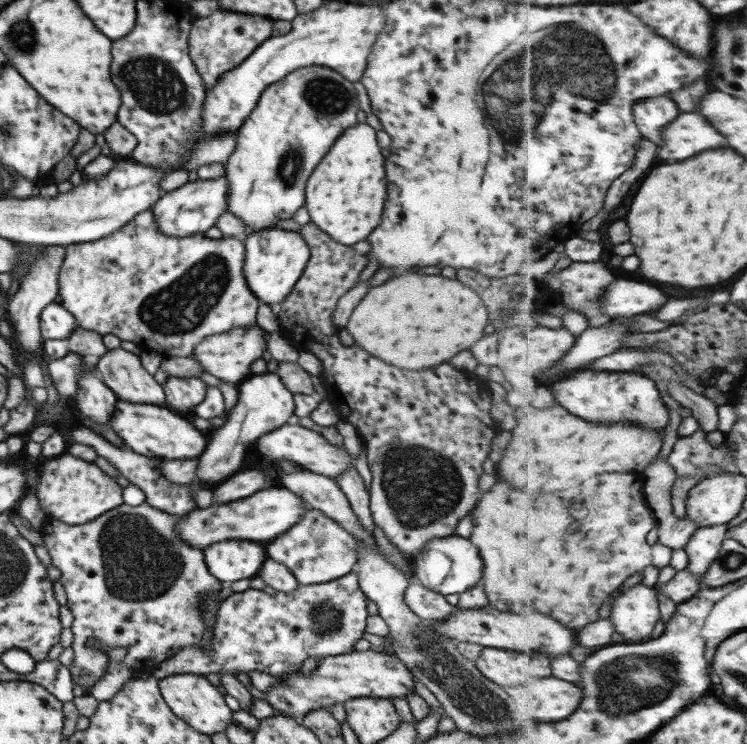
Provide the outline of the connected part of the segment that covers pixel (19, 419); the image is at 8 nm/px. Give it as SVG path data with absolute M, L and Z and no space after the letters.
M34 387L28 391L29 396L23 404L9 410L9 417L6 423L1 427L9 436L25 431L33 421L39 408L46 402L46 389L43 387Z

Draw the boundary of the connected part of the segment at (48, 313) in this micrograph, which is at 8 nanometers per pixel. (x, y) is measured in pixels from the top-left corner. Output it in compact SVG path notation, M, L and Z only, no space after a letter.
M50 302L41 309L38 316L39 330L42 340L60 341L76 327L76 320L60 303Z

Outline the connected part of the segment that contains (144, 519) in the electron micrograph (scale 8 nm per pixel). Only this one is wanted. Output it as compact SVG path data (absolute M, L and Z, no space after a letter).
M142 502L137 506L129 506L121 503L119 506L104 512L97 518L84 522L83 524L68 525L57 519L47 518L44 524L40 528L44 547L50 556L52 566L55 566L60 572L58 581L63 587L63 591L67 596L67 608L73 615L73 622L68 628L72 632L70 650L73 652L72 663L67 666L70 672L70 676L75 682L83 688L84 694L89 692L91 685L101 678L101 675L106 671L108 665L108 658L105 652L96 650L86 646L88 639L95 639L100 645L105 645L109 648L119 647L125 650L125 657L122 659L123 664L129 668L156 668L157 662L163 662L165 659L169 659L177 653L177 651L185 648L197 645L201 640L201 634L206 630L205 621L203 621L203 601L211 594L211 592L219 592L221 586L209 571L204 563L202 550L191 548L184 540L181 542L181 538L177 536L174 531L174 526L179 516L173 514L167 514L153 508L150 504Z

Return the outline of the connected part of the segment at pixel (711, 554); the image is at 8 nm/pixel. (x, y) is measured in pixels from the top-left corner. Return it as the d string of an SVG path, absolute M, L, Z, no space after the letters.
M713 525L699 527L687 543L685 548L689 556L687 569L697 575L703 588L706 588L706 574L717 560L727 538L729 538L729 525Z

